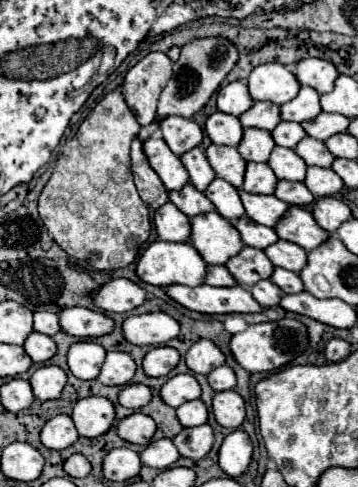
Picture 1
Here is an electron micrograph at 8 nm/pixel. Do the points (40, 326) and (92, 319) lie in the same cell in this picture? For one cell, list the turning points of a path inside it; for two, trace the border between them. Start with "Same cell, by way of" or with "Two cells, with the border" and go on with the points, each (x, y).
Two cells, with the border (58, 313), (58, 317), (61, 323), (61, 331)

